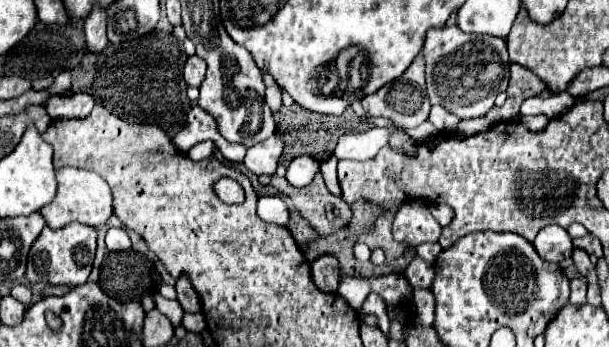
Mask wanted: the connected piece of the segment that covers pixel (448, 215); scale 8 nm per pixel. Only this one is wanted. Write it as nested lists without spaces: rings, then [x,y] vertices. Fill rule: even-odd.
[[[434,204],[434,206],[430,206],[430,212],[432,212],[432,216],[434,216],[442,226],[448,226],[450,220],[452,220],[452,216],[454,216],[454,210],[452,210],[450,206],[446,206],[446,204]]]

